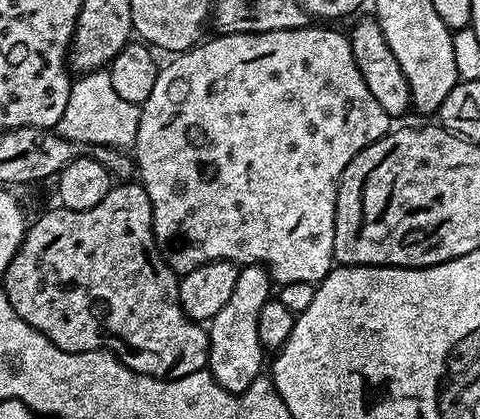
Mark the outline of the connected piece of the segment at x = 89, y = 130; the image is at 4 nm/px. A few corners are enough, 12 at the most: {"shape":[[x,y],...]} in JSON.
{"shape":[[109,71],[71,83],[56,131],[73,144],[130,150],[139,105]]}

